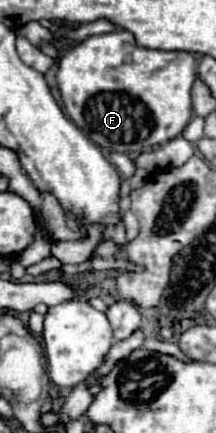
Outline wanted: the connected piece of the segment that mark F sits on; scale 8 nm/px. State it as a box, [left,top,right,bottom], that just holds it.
[56,30,196,154]

